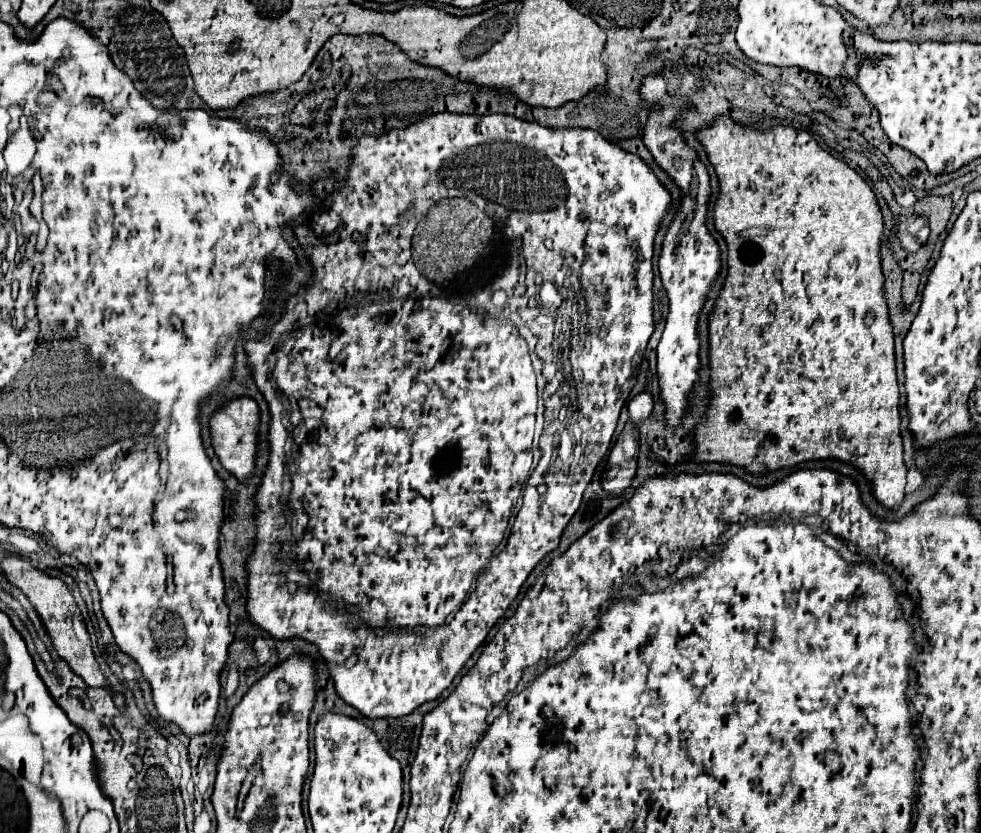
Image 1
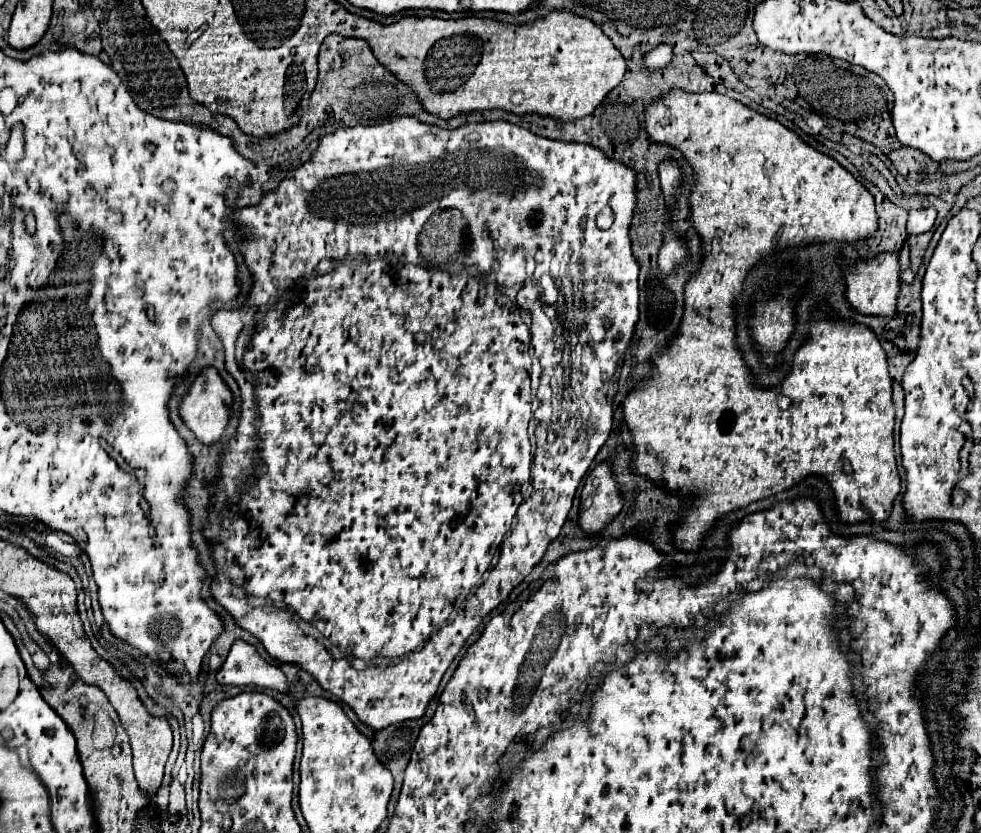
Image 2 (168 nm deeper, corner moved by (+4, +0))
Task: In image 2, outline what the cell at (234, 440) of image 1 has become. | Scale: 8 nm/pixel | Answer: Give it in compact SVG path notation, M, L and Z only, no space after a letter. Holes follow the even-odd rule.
M209 367L205 369L197 379L195 383L191 385L187 397L181 401L181 407L179 407L179 413L181 413L181 419L185 421L185 425L195 433L195 437L211 447L215 443L219 443L219 439L223 437L227 425L229 425L229 411L231 411L231 403L233 403L233 393L231 389L225 385L225 381L221 379L221 375L217 373L217 369Z

